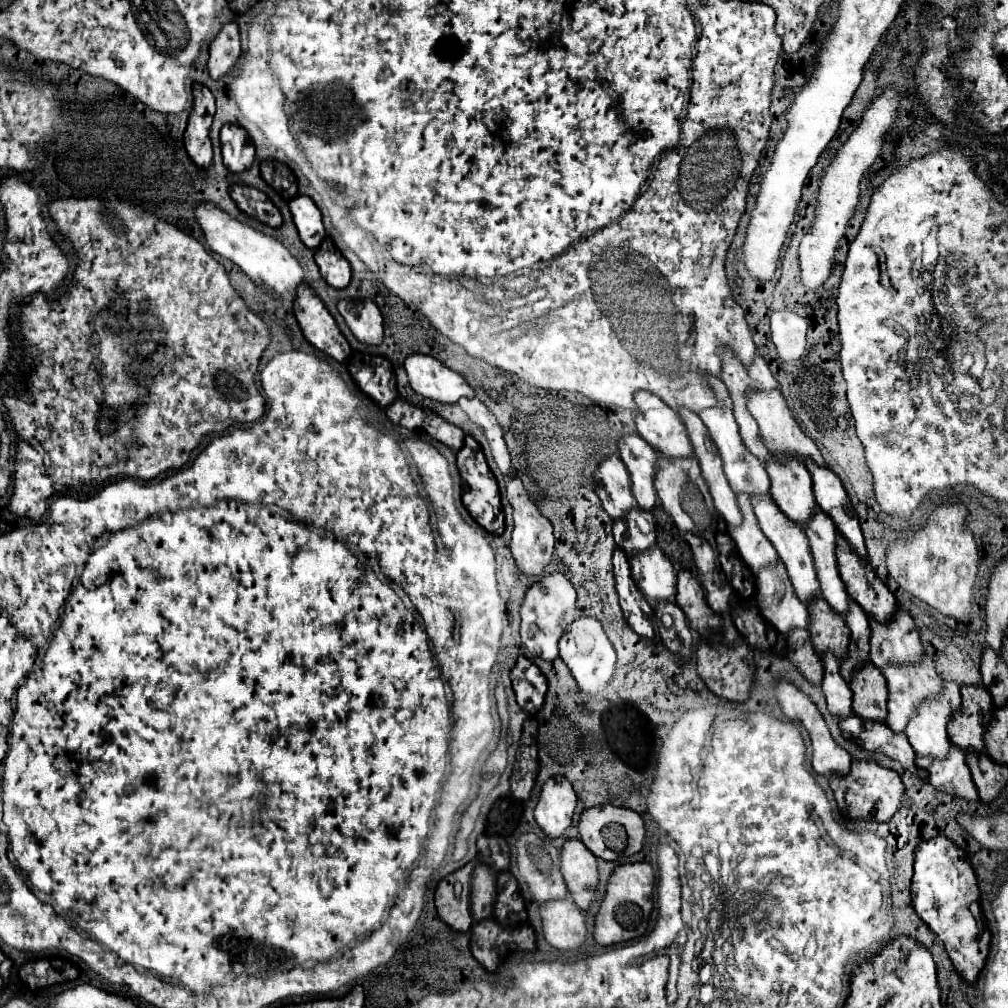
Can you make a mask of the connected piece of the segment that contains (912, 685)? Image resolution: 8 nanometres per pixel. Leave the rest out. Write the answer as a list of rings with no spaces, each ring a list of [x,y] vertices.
[[[928,655],[922,657],[922,663],[918,667],[886,667],[884,677],[888,681],[888,727],[894,733],[904,733],[906,725],[910,723],[910,715],[930,699],[936,699],[942,693],[942,679],[936,675],[932,659]]]

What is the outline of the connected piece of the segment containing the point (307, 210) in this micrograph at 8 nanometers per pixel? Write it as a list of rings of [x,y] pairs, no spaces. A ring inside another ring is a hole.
[[[298,195],[288,203],[294,223],[298,227],[300,239],[308,249],[316,249],[324,239],[324,225],[320,209],[306,195]]]

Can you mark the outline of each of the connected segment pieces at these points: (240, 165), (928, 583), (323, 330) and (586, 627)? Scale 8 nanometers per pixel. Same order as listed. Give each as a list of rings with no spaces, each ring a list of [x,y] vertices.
[[[226,125],[220,131],[222,141],[222,159],[230,173],[248,171],[254,161],[254,143],[246,129],[238,125]]]
[[[962,505],[938,507],[924,529],[920,529],[912,541],[898,541],[888,549],[886,563],[890,575],[908,593],[938,609],[940,613],[962,621],[974,613],[974,593],[978,577],[978,549],[972,533],[964,527],[966,509]]]
[[[304,283],[298,287],[294,315],[300,323],[304,337],[310,341],[312,347],[326,353],[338,363],[346,363],[350,359],[352,349],[340,333],[334,317],[328,313],[320,297]]]
[[[580,617],[570,625],[570,629],[560,639],[560,657],[572,671],[572,677],[576,679],[578,687],[584,693],[588,693],[590,697],[602,695],[606,691],[608,683],[612,681],[614,667],[616,667],[616,653],[614,653],[614,647],[610,645],[602,625],[592,617]]]

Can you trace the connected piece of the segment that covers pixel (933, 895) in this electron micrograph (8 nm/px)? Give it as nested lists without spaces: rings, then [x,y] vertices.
[[[934,837],[918,845],[912,877],[914,909],[918,917],[940,937],[956,971],[968,983],[976,983],[990,947],[990,931],[986,929],[986,919],[976,919],[970,911],[970,905],[978,899],[980,893],[976,875],[962,849],[954,847],[954,843],[944,837]]]

